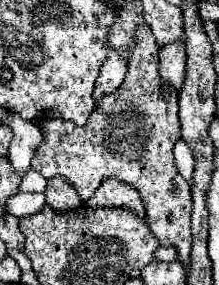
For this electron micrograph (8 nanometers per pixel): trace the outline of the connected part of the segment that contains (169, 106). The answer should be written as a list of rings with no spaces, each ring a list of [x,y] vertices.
[[[147,23],[137,29],[135,39],[137,39],[137,43],[129,55],[129,69],[127,69],[123,85],[117,91],[105,95],[101,101],[97,101],[95,111],[87,119],[87,125],[83,125],[83,127],[77,127],[69,121],[55,119],[55,117],[45,119],[43,121],[45,139],[41,143],[41,149],[37,149],[37,153],[35,153],[31,167],[47,179],[57,177],[57,175],[69,179],[75,185],[77,193],[81,193],[79,197],[83,197],[83,201],[91,199],[95,195],[97,187],[101,185],[101,181],[107,177],[117,177],[117,179],[133,185],[141,193],[141,199],[143,199],[145,211],[147,211],[147,221],[149,221],[153,235],[159,239],[159,243],[163,247],[175,247],[177,255],[179,255],[177,261],[181,261],[185,265],[185,269],[189,269],[193,199],[191,199],[191,187],[177,171],[175,159],[173,159],[173,147],[181,139],[181,125],[179,125],[179,117],[177,117],[177,111],[179,111],[177,89],[165,85],[159,77],[159,57],[157,57],[159,47],[153,41],[153,33]]]

